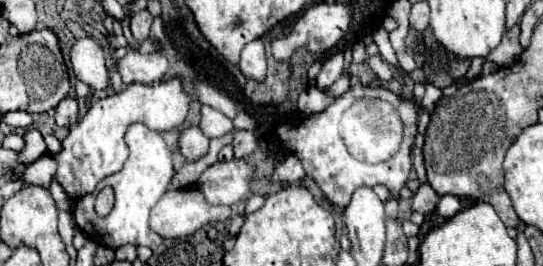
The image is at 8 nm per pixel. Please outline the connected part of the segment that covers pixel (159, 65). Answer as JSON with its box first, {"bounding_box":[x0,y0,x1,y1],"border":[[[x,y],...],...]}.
{"bounding_box":[119,51,169,83],"border":[[[129,51],[119,61],[119,73],[123,83],[157,83],[167,75],[169,61],[163,53],[141,55],[139,51]]]}

